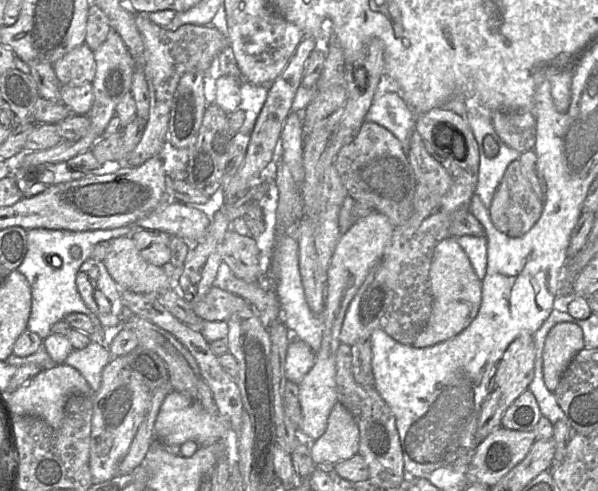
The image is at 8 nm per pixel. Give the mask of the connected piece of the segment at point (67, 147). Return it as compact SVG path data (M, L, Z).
M110 29L106 40L93 52L93 55L96 63L96 72L94 80L91 83L93 87L93 103L87 114L90 119L88 131L78 140L62 140L51 148L28 152L18 162L19 166L67 161L86 150L90 150L93 144L103 136L109 121L115 115L118 102L125 94L131 91L132 77L136 64L123 39L113 29Z

